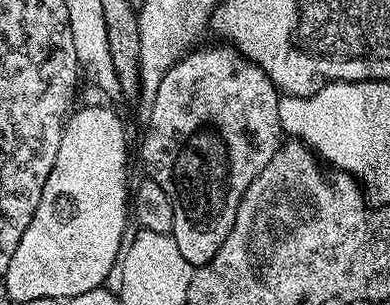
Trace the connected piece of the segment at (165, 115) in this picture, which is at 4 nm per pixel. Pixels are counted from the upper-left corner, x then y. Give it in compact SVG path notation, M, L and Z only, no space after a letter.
M223 43L215 44L219 45L213 46L212 49L196 48L194 51L188 52L164 75L157 87L157 99L153 103L153 111L150 117L146 118L147 134L143 137L143 165L148 169L146 172L149 177L161 185L161 191L165 191L165 195L169 195L169 199L175 204L171 236L174 237L181 255L185 255L185 259L193 267L209 263L213 259L213 255L217 255L217 251L221 251L221 243L225 243L225 239L233 227L237 207L241 203L249 183L253 183L253 179L257 179L257 175L261 171L265 171L265 163L269 163L269 159L273 159L273 155L279 150L281 138L284 136L283 129L279 126L281 94L275 84L267 78L265 71L261 71L261 67L257 67L246 57L242 57L237 50Z

